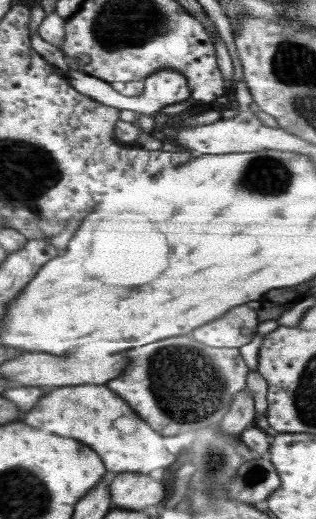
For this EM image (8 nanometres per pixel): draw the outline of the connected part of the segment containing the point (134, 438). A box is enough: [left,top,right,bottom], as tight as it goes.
[23,384,178,476]

